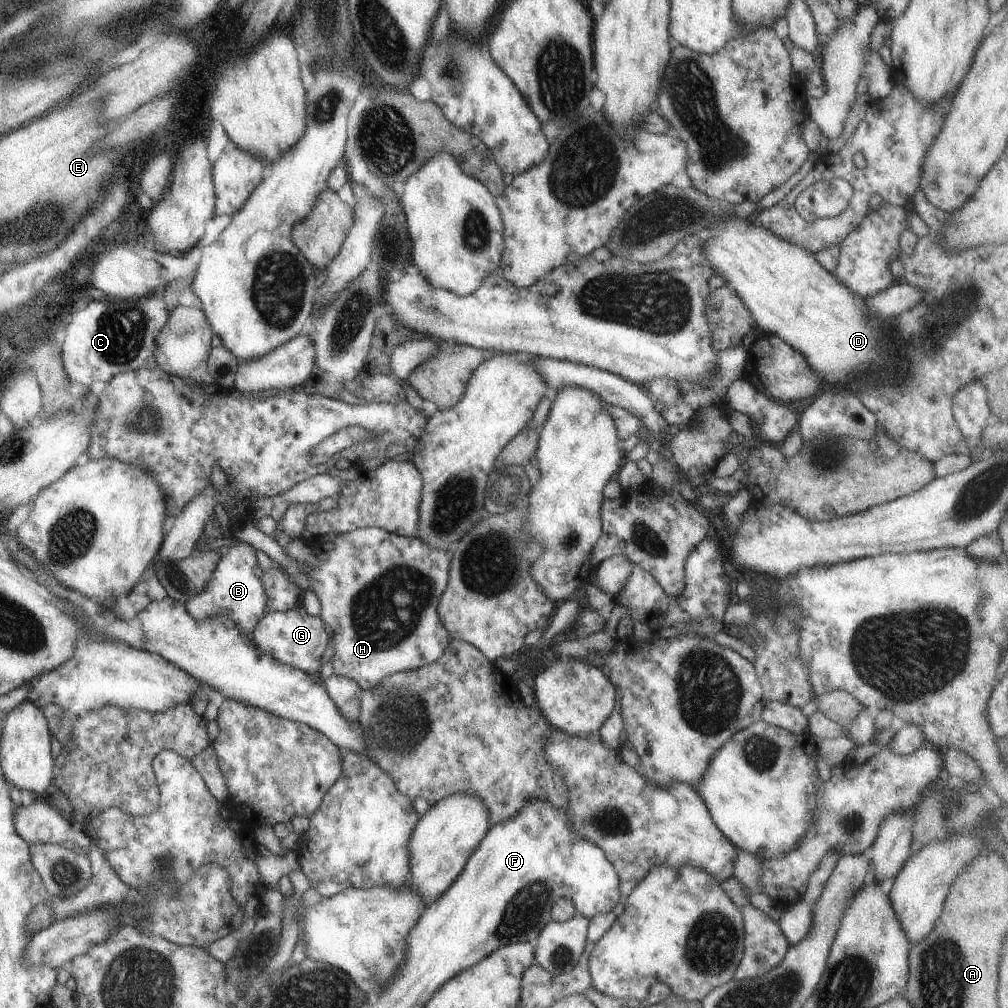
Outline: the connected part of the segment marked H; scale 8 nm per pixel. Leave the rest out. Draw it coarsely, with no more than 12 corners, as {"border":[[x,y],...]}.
{"border":[[379,527],[297,563],[333,675],[433,663],[450,551]]}

